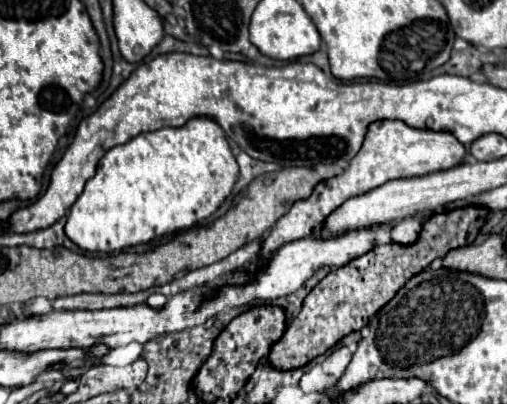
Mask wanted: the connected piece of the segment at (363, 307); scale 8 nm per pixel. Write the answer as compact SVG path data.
M474 206L432 214L432 218L424 224L420 238L414 244L400 246L392 242L386 246L376 246L374 250L348 262L346 266L332 270L304 298L300 314L288 324L284 336L270 348L266 362L274 370L304 368L310 360L314 360L320 354L326 354L350 332L362 330L372 318L372 314L386 306L412 276L426 270L432 260L444 258L452 248L472 244L484 224L484 216L486 210Z

